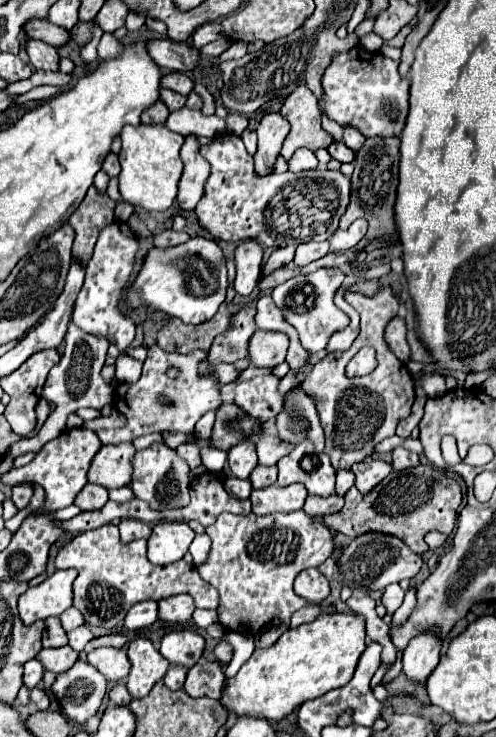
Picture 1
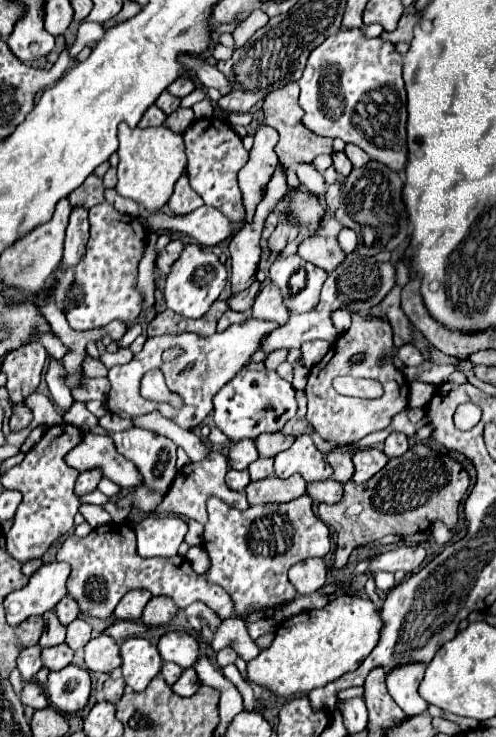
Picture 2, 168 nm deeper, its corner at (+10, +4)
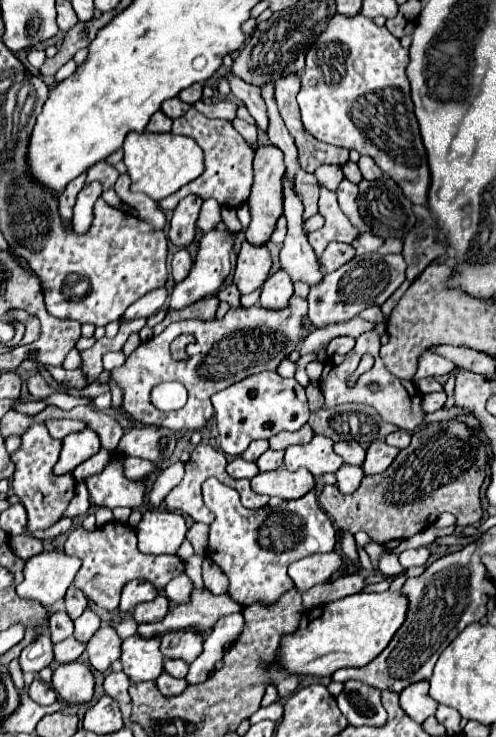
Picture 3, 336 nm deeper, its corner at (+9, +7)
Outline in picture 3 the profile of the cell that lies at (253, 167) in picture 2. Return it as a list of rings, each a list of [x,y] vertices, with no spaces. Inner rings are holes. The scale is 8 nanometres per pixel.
[[[275,146],[257,148],[253,170],[255,170],[255,180],[253,180],[253,188],[251,188],[251,196],[249,196],[251,224],[247,228],[247,242],[253,246],[263,246],[269,242],[269,238],[275,230],[275,224],[283,214],[283,186],[281,186],[281,178],[285,172],[283,152]]]

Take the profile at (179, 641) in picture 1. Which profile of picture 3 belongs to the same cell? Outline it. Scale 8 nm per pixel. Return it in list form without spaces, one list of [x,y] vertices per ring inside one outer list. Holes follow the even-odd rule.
[[[195,630],[167,632],[161,640],[161,654],[165,658],[181,658],[191,664],[203,652],[203,636]]]

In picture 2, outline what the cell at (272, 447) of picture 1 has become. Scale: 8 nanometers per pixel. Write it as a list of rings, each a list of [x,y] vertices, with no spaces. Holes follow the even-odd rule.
[[[264,433],[256,437],[256,449],[260,457],[274,457],[276,453],[288,449],[294,443],[294,437],[282,433]]]

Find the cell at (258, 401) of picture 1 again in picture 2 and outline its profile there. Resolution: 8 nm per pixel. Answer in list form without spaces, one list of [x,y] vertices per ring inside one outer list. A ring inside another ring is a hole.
[[[242,371],[232,379],[232,383],[226,383],[224,389],[220,389],[214,397],[214,423],[218,429],[222,429],[232,441],[240,441],[244,437],[256,439],[260,433],[276,433],[284,427],[284,423],[296,415],[296,401],[294,401],[294,387],[276,375],[276,371]]]

